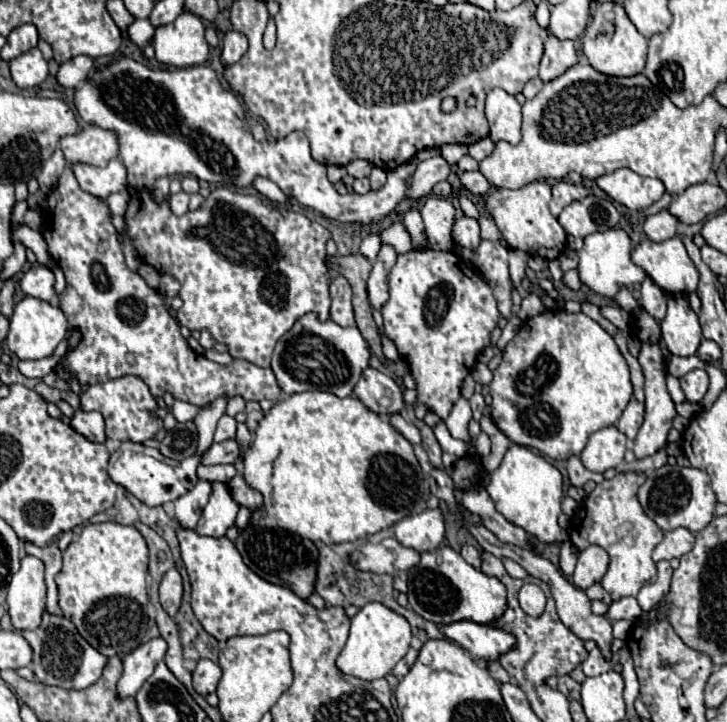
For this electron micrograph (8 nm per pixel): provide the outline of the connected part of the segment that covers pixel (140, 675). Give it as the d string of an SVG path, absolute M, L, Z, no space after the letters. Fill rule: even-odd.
M152 638L146 644L138 646L130 654L124 656L124 672L118 680L116 694L118 698L128 698L134 696L142 684L150 678L154 672L156 664L164 658L166 654L166 642L162 638Z

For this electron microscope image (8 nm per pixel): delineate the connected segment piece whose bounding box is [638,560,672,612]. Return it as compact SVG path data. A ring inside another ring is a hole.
M664 560L658 562L658 578L656 578L656 582L642 586L642 590L638 594L638 602L640 602L644 612L648 612L656 602L660 602L660 598L668 592L670 578L672 578L670 562L664 562Z

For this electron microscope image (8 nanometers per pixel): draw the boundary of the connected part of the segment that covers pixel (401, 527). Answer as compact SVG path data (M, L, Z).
M436 508L436 510L424 510L420 514L408 516L408 518L400 520L394 526L394 536L396 536L396 540L402 546L414 548L416 552L434 552L444 540L444 518L442 518L442 512Z

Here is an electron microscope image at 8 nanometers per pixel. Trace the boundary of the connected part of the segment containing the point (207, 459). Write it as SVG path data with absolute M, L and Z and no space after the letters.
M226 440L220 444L212 444L210 450L202 456L202 464L232 464L240 454L236 440Z

